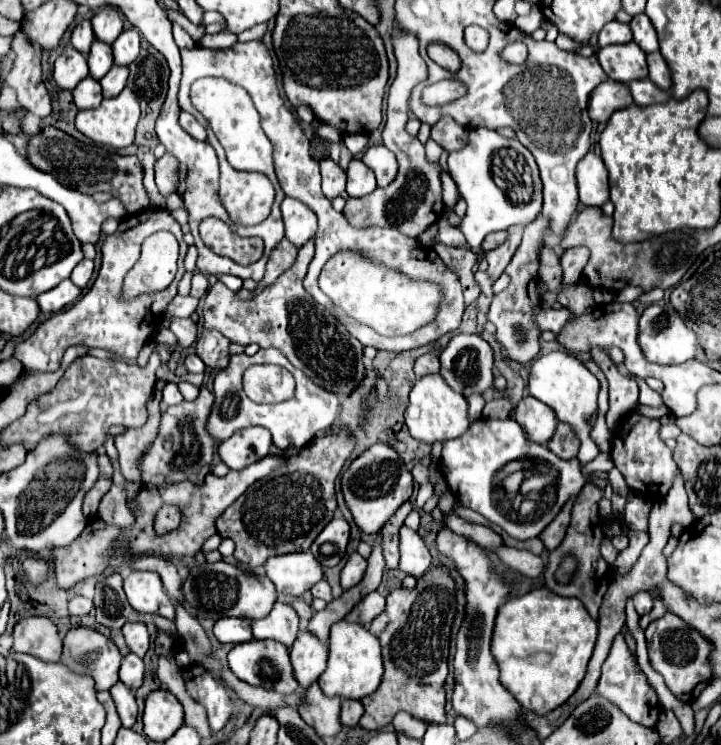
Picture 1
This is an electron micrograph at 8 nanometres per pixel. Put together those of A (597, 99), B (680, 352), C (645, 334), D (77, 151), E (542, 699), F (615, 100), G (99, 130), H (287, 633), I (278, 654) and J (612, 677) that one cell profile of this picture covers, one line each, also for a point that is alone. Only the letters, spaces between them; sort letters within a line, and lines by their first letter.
A F
B C
D
E
G
H
I
J

